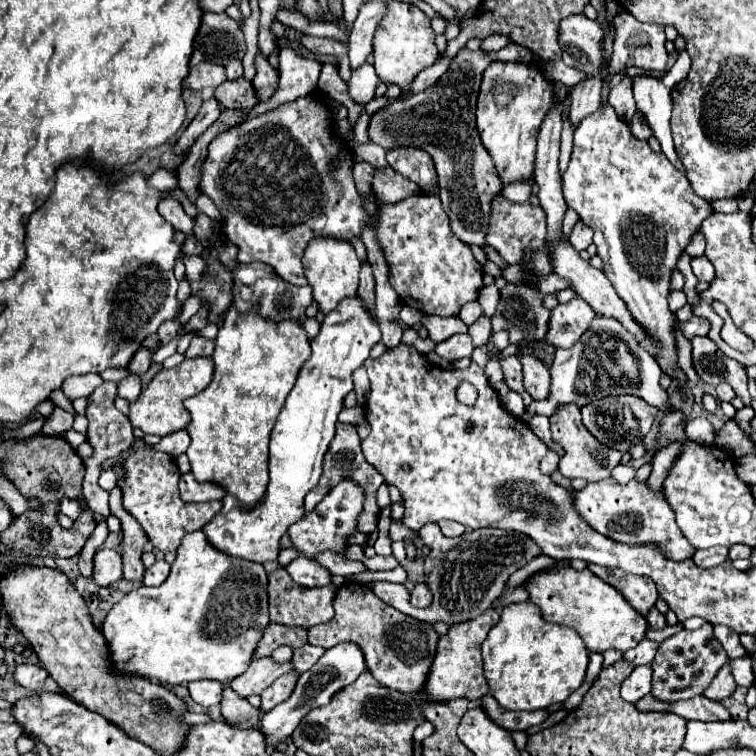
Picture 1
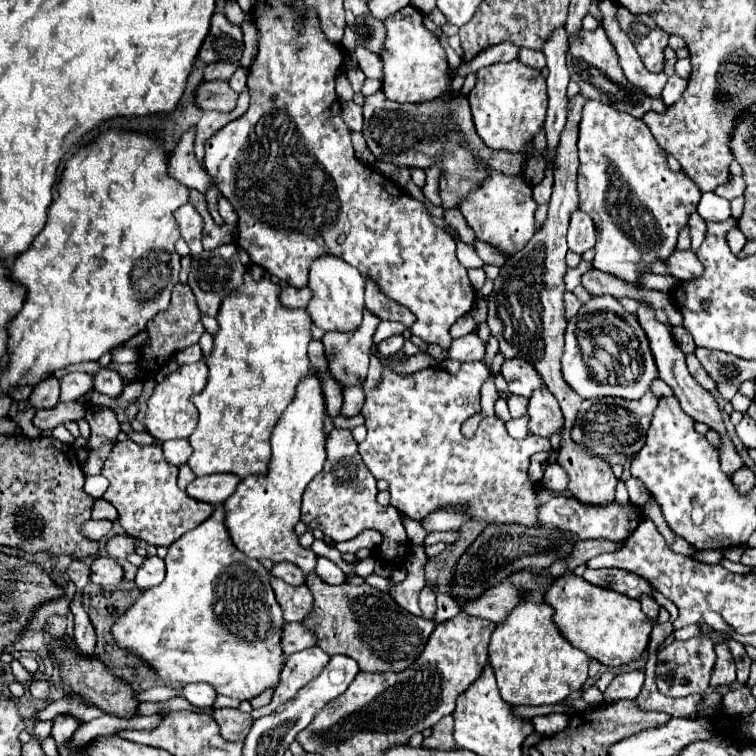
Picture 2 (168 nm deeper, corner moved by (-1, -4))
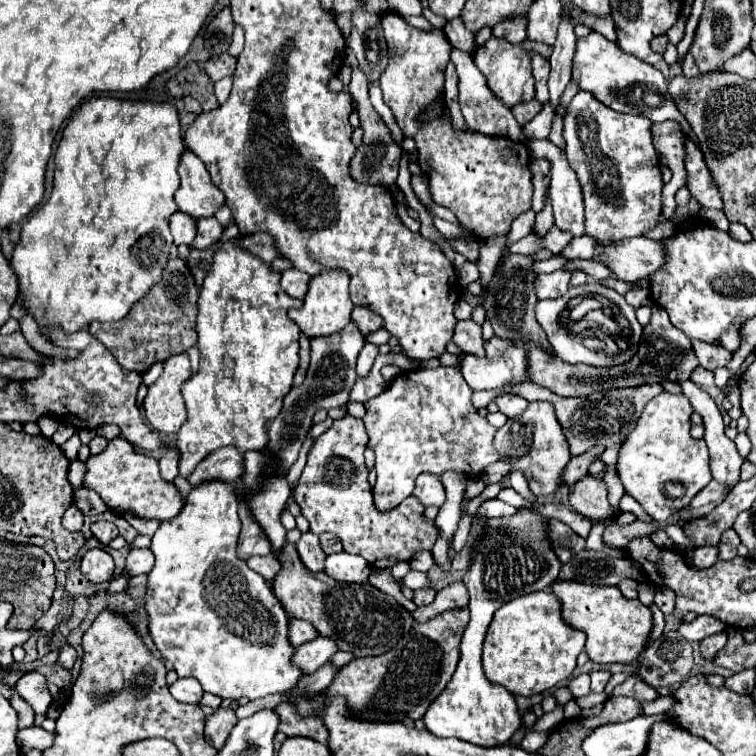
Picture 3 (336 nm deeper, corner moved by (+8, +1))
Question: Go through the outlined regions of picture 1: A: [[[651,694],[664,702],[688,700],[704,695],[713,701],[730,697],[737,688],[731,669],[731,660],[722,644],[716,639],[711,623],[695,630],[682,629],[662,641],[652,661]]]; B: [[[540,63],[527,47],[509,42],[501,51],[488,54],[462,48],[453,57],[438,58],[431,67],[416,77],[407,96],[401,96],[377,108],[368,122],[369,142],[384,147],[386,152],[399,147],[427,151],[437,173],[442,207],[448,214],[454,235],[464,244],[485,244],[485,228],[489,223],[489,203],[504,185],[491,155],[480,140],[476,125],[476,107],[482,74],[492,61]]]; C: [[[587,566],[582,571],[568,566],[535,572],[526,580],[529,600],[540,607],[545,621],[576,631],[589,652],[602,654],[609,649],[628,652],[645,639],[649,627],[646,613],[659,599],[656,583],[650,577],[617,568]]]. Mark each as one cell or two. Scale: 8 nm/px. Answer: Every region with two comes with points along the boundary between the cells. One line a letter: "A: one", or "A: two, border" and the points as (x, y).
A: two, border (728, 659), (715, 673), (703, 694)
B: two, border (453, 59), (445, 71), (430, 86), (418, 92), (410, 93)
C: two, border (587, 567), (598, 577), (611, 584), (632, 606), (645, 616)

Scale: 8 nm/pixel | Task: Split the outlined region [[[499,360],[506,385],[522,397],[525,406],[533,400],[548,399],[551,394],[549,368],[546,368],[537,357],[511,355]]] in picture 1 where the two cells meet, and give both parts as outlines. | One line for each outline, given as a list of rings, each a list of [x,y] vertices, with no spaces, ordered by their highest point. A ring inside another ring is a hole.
[[[517,355],[507,356],[506,358],[500,358],[500,364],[503,371],[504,381],[511,391],[516,391],[528,406],[533,402],[530,394],[526,392],[526,388],[523,385],[523,367],[520,362],[520,358]]]
[[[533,355],[519,356],[523,367],[523,385],[533,400],[545,400],[550,396],[551,376],[549,368]]]

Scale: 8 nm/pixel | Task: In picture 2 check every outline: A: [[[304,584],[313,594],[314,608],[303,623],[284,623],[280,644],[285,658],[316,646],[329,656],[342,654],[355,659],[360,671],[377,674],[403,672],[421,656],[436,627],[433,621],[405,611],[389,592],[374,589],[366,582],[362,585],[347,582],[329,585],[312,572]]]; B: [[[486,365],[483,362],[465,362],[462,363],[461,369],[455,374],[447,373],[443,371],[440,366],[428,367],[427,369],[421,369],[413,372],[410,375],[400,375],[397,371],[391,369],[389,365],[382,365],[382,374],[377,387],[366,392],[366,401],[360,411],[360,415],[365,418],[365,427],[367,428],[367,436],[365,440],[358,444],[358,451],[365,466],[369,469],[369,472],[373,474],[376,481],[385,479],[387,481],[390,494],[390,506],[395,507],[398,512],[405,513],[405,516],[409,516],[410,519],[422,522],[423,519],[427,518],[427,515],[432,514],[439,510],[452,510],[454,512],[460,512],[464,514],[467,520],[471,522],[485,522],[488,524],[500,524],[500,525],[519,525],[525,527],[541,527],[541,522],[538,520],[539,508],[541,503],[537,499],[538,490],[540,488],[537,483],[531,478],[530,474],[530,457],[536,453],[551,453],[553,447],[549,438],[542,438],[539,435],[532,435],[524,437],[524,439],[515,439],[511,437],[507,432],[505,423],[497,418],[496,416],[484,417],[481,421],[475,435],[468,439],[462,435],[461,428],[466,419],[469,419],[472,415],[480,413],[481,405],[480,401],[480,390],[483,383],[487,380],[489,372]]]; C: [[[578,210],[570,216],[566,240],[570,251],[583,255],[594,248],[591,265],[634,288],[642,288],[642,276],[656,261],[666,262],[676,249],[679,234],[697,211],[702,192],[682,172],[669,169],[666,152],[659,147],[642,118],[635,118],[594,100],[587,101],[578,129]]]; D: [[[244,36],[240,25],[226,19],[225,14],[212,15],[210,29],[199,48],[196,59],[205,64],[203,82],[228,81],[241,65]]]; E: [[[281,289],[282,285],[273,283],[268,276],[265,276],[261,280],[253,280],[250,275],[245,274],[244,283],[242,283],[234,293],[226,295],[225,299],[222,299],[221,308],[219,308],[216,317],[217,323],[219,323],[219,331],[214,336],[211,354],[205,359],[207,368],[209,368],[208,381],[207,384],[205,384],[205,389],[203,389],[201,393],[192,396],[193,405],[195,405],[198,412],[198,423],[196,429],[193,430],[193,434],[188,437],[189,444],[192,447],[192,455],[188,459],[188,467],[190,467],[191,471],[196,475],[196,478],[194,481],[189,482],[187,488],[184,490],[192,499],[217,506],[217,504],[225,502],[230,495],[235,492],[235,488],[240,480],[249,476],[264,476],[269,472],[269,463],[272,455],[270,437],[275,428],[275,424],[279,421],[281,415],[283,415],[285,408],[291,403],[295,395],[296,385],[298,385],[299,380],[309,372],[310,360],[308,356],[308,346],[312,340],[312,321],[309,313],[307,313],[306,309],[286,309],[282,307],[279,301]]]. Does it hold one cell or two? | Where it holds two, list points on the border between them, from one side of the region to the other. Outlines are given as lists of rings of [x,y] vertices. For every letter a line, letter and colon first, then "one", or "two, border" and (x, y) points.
A: two, border (303, 622), (313, 633), (316, 645)
B: one
C: two, border (578, 210), (584, 211), (594, 224), (596, 230), (594, 247)
D: two, border (239, 62), (218, 61), (206, 66)
E: two, border (196, 477), (229, 472), (239, 480)

